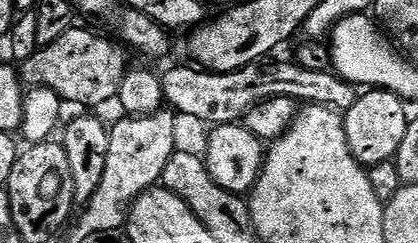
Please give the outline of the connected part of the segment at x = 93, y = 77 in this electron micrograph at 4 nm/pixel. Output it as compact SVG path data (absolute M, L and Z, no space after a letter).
M72 28L20 63L19 77L26 87L51 88L51 92L61 97L62 103L78 102L85 106L81 108L93 108L89 106L101 106L116 99L126 69L125 54L111 39L100 38L89 30Z

